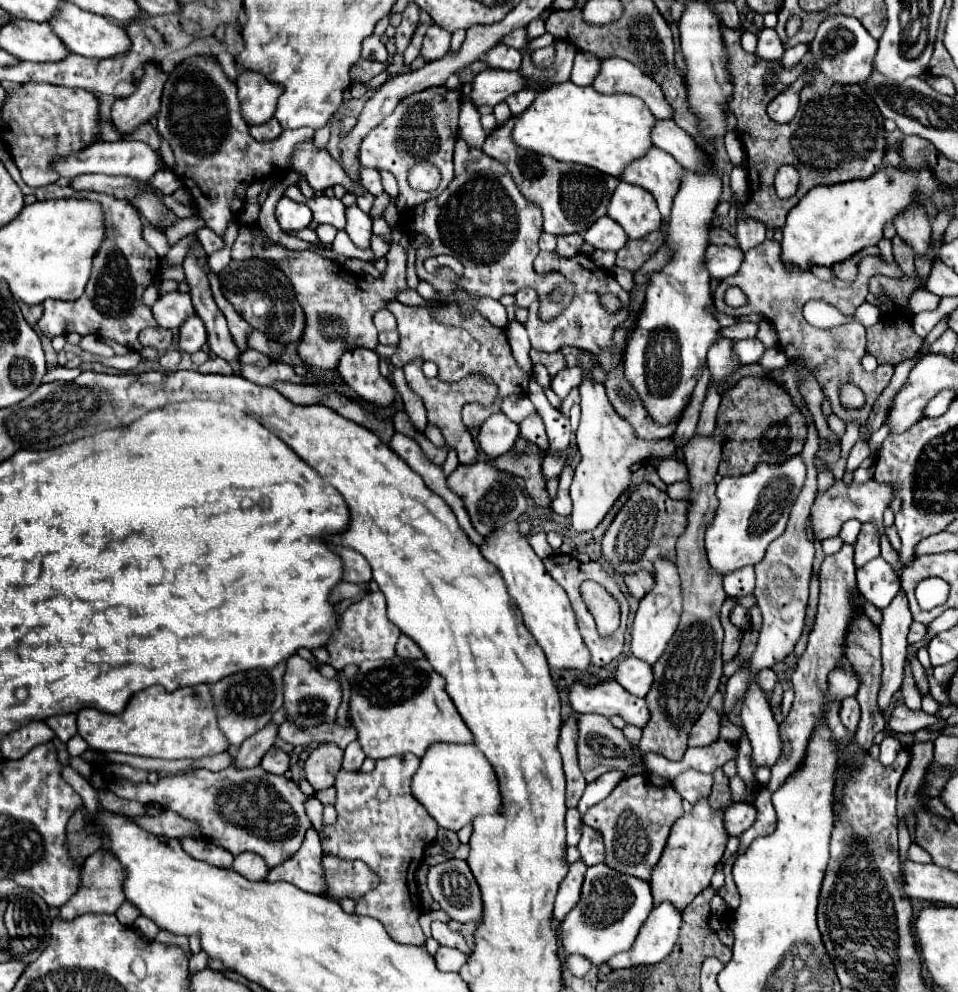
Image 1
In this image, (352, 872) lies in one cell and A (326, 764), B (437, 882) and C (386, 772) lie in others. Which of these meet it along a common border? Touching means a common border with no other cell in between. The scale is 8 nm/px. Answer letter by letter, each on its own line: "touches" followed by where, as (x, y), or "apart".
A: apart
B: apart
C: touches (365, 864)

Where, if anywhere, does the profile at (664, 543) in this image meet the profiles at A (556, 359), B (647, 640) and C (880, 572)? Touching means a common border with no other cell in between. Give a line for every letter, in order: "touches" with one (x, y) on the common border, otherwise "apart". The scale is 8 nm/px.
A: apart
B: touches (661, 557)
C: apart

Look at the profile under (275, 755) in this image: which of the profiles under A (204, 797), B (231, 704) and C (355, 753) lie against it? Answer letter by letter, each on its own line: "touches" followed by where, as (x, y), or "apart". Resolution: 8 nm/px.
A: touches (270, 772)
B: apart
C: apart

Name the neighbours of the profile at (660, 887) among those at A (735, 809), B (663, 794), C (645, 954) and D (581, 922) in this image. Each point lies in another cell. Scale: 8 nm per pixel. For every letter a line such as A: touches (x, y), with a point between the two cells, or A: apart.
A: touches (723, 824)
B: touches (664, 846)
C: touches (672, 905)
D: touches (651, 894)

